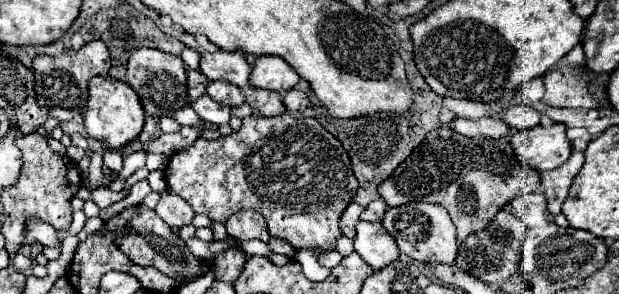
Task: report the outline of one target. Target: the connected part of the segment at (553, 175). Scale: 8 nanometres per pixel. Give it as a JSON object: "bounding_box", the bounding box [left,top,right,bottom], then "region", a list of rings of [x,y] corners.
{"bounding_box":[541,151,585,215],"region":[[[573,151],[567,163],[541,175],[541,191],[547,195],[547,205],[549,205],[551,215],[561,213],[563,201],[567,199],[571,183],[575,179],[575,175],[581,171],[583,163],[585,163],[583,151]]]}

